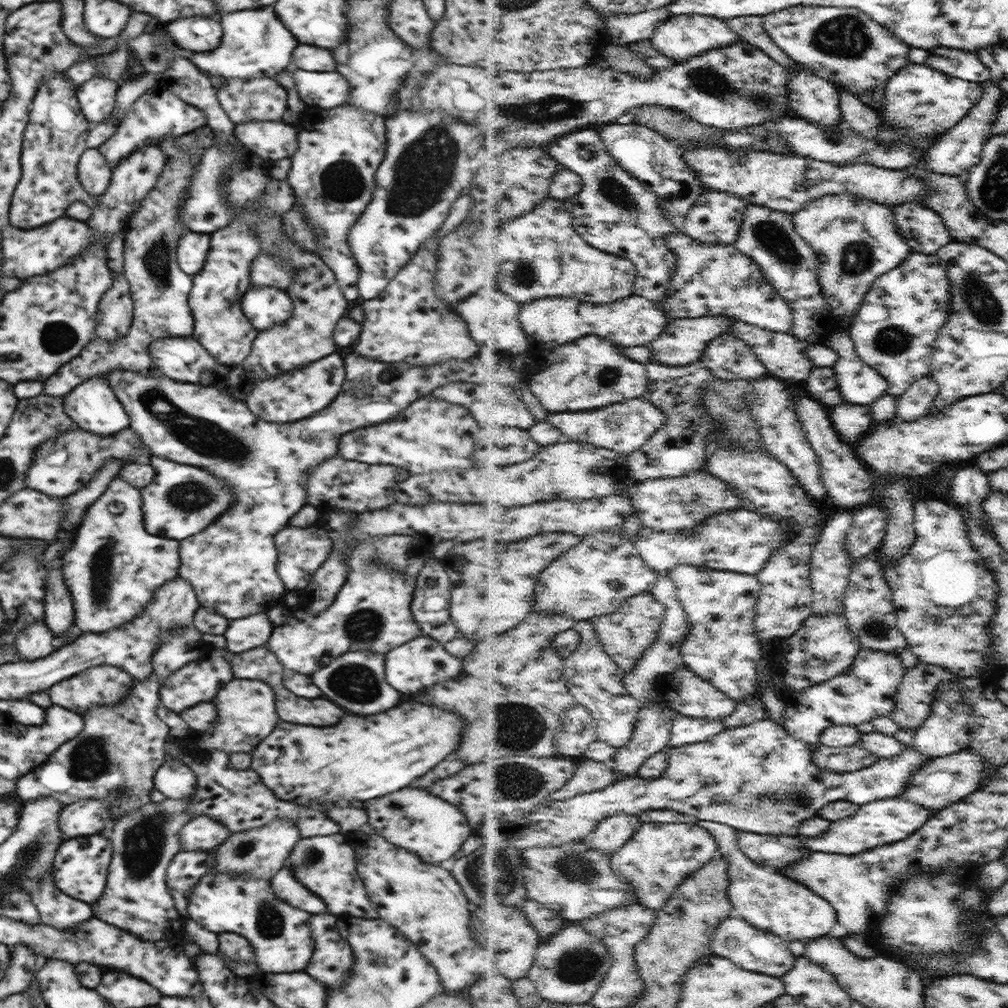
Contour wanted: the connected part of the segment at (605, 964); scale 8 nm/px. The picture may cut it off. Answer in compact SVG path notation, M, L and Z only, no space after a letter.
M568 920L559 934L541 943L529 977L537 984L545 1000L562 1004L586 1004L592 1003L613 966L614 959L605 940L588 932L581 921Z

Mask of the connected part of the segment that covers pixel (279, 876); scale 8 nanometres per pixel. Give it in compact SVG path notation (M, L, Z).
M287 863L271 878L270 885L280 900L294 908L310 914L328 913L322 899L300 884Z

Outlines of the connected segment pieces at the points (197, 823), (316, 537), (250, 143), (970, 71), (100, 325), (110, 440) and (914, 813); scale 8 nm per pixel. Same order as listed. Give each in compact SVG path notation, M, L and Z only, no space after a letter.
M197 816L179 831L180 849L185 852L212 851L224 842L232 832L209 816Z
M288 524L274 536L274 544L278 551L276 572L288 591L299 591L306 587L334 546L328 532L314 524L306 528Z
M253 120L235 125L235 135L258 161L270 165L280 158L291 158L299 142L297 130L280 121Z
M936 47L930 49L928 66L950 76L960 77L975 83L991 80L991 71L974 51L960 48Z
M125 274L113 276L113 282L98 304L95 334L101 340L118 340L121 336L124 337L133 321L130 283L125 280Z
M80 427L71 431L58 433L35 448L33 461L25 472L25 485L32 490L48 496L65 497L79 491L86 486L105 460L117 458L126 462L124 458L132 458L140 448L142 452L150 452L140 437L130 427L113 435L97 435L82 430Z
M894 797L861 805L861 809L854 815L854 818L832 823L832 828L816 840L808 840L809 837L803 834L799 837L810 848L816 848L814 852L860 855L862 852L872 851L880 846L910 838L917 830L927 825L931 815L934 815L934 812L916 801L911 801L906 797Z

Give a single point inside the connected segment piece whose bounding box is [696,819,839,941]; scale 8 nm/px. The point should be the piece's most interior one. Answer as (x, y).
(764, 896)

